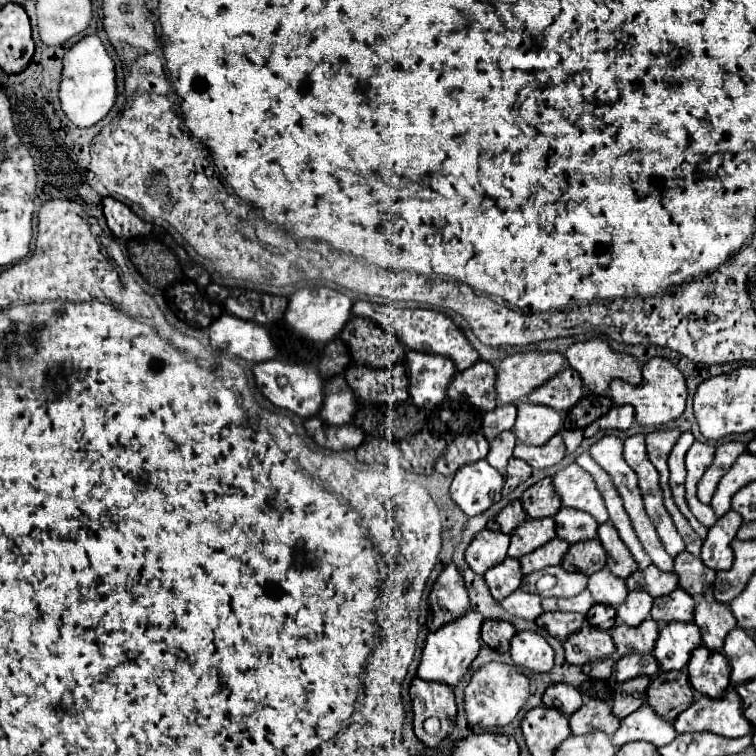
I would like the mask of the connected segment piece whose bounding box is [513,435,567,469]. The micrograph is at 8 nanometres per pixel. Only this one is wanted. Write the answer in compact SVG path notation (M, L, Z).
M555 435L549 439L549 443L545 443L541 447L533 447L533 445L525 445L525 443L517 441L513 455L531 463L533 469L547 469L547 467L557 465L567 455L567 451L565 451L565 443L563 443L561 435Z

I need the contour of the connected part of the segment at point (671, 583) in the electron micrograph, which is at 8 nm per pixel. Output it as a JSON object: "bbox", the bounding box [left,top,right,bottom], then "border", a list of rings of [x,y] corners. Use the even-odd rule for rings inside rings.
{"bbox":[643,565,679,597],"border":[[[649,565],[643,571],[643,589],[653,595],[653,597],[661,597],[661,595],[669,595],[671,591],[675,591],[679,585],[677,575],[671,571],[659,571],[659,567]]]}

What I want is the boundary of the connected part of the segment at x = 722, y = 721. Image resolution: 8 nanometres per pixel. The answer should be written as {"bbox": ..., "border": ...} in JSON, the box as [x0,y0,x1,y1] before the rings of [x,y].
{"bbox":[673,685,753,737],"border":[[[729,685],[719,699],[697,697],[689,709],[685,709],[673,723],[679,733],[711,731],[723,737],[743,737],[753,731],[753,725],[741,711],[741,699]]]}

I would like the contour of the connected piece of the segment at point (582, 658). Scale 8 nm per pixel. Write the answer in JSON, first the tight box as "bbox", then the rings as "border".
{"bbox":[565,625,615,665],"border":[[[585,625],[581,631],[565,639],[565,659],[571,665],[585,665],[589,661],[597,661],[603,657],[611,657],[615,653],[615,645],[611,643],[609,631]]]}

